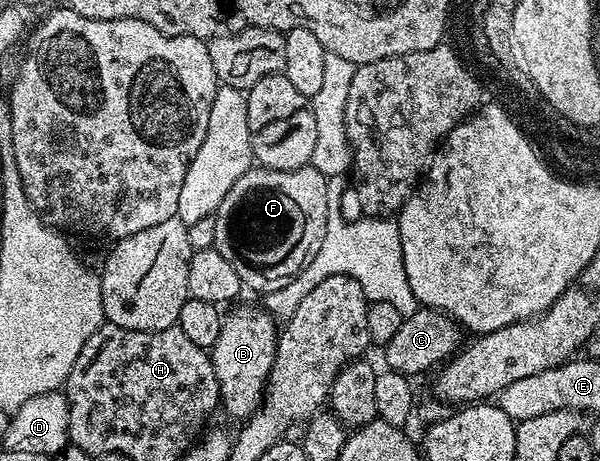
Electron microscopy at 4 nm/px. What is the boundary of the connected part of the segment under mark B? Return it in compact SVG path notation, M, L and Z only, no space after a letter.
M240 304L236 305L238 308L234 312L224 313L219 338L215 338L211 355L215 378L221 391L220 407L225 407L229 416L248 418L261 407L267 391L271 366L277 353L279 324L273 313L264 307Z

